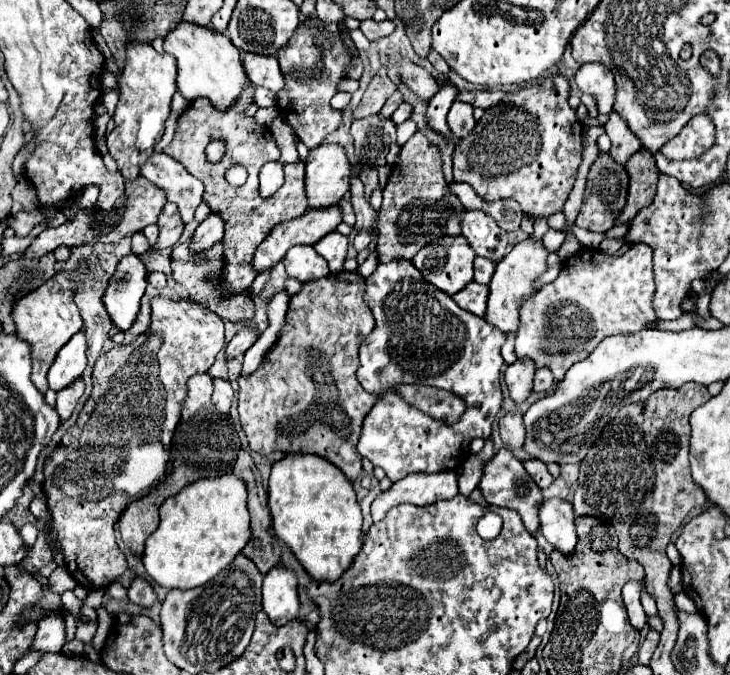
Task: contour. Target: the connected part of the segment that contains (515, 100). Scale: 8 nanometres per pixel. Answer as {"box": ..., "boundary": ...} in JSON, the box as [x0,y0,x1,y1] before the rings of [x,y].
{"box":[453,75,583,217],"boundary":[[[563,75],[549,77],[539,87],[509,93],[501,105],[485,111],[467,139],[457,141],[453,153],[453,179],[457,183],[469,183],[477,195],[487,201],[511,197],[521,205],[525,213],[533,213],[535,217],[549,217],[557,211],[563,211],[563,205],[573,189],[577,169],[581,165],[583,151],[583,125],[579,123],[575,109],[567,103],[567,97],[569,81]]]}

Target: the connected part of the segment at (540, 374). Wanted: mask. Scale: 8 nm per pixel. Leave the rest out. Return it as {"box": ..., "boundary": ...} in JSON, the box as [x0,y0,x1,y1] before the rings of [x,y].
{"box":[533,367,555,393],"boundary":[[[541,367],[541,369],[535,371],[535,387],[533,387],[533,391],[551,393],[553,385],[555,385],[555,379],[553,379],[553,375],[551,375],[551,371],[547,367]]]}

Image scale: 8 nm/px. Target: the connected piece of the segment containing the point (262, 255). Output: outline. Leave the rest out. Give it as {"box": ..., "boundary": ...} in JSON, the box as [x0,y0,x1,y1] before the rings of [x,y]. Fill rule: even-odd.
{"box":[253,205,341,273],"boundary":[[[331,205],[331,209],[307,209],[303,217],[275,225],[275,229],[271,229],[271,233],[257,247],[253,257],[257,273],[281,261],[287,249],[293,245],[315,245],[323,235],[335,231],[341,221],[339,205]]]}

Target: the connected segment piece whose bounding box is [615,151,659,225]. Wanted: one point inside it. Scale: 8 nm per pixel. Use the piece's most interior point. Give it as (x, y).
(642, 172)

